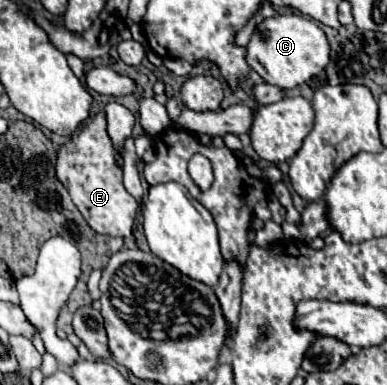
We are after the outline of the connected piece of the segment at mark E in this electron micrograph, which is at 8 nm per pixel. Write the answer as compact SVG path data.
M98 111L92 121L58 149L56 177L66 187L70 199L86 219L86 223L100 235L128 239L136 215L136 199L124 189L122 183L122 153L112 143L106 131L106 113Z

